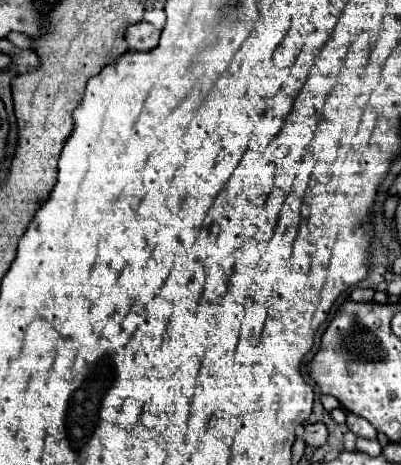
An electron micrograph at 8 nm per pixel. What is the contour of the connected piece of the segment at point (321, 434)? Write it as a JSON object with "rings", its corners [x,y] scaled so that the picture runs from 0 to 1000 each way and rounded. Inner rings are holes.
{"rings":[[[761,912],[756,946],[766,959],[805,959],[815,946],[815,920],[805,912]]]}

